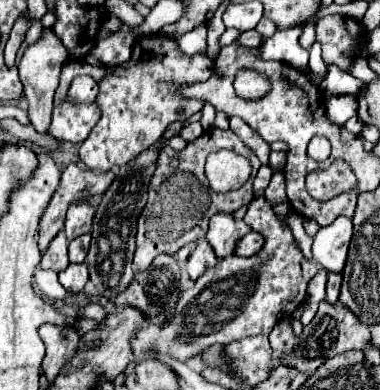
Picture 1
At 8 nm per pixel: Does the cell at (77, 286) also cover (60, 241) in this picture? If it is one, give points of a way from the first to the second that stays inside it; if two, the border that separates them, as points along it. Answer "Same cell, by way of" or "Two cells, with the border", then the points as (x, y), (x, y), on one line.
Two cells, with the border (59, 273), (67, 269), (67, 267), (70, 264)

